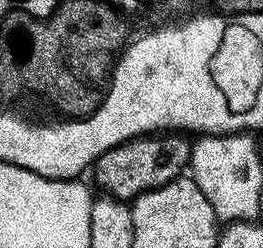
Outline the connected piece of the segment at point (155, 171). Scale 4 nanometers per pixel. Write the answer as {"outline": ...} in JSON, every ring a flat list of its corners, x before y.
{"outline":[[162,131,157,135,134,137,131,141,125,141,104,151,104,155,94,160,93,184,98,184,102,188,99,190,105,196,127,203,133,202,140,194,164,187,177,177,183,176,190,163,191,148,191,142,178,131]]}

